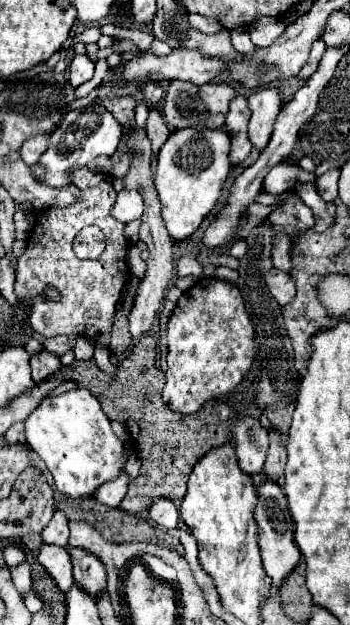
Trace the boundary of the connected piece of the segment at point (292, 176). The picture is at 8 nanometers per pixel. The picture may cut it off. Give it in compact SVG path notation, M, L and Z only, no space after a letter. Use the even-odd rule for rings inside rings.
M279 163L275 165L267 177L265 177L265 183L263 183L263 193L269 193L269 195L281 195L285 193L289 187L295 187L295 183L301 183L301 181L309 181L313 183L315 181L315 175L313 173L307 173L303 171L299 165L295 163Z

